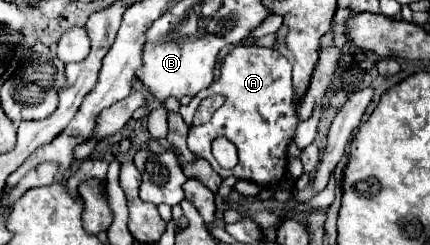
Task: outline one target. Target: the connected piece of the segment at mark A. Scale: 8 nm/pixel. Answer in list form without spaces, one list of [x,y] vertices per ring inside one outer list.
[[[237,44],[223,58],[219,72],[221,76],[193,100],[221,94],[225,102],[219,110],[215,110],[207,124],[189,128],[187,146],[199,158],[205,158],[221,178],[227,178],[229,170],[223,170],[211,156],[213,138],[225,136],[239,150],[239,164],[231,170],[231,174],[239,180],[249,180],[263,188],[273,188],[287,174],[287,146],[295,138],[295,128],[301,124],[291,82],[291,64],[273,48]]]

